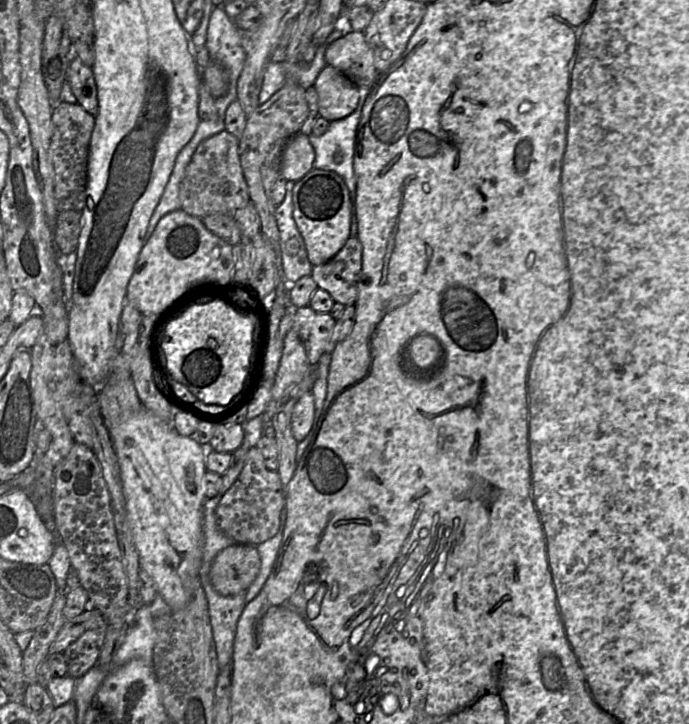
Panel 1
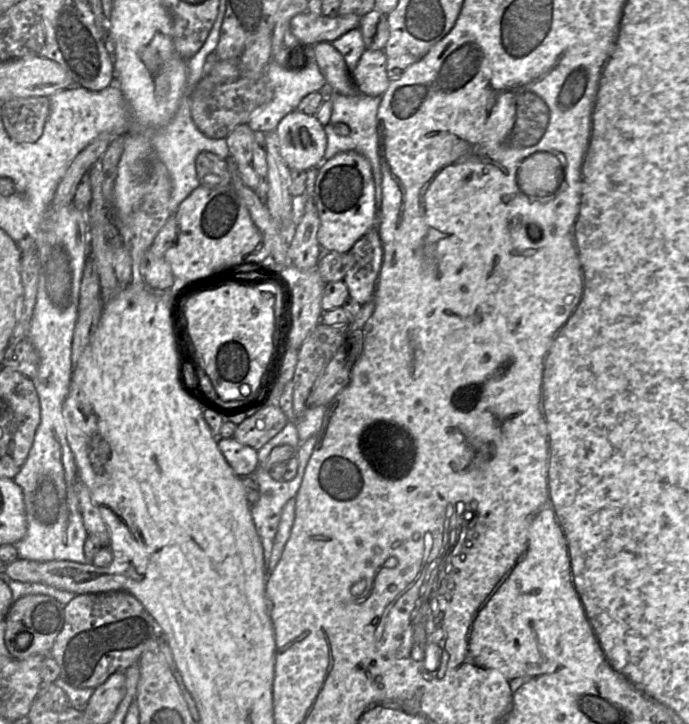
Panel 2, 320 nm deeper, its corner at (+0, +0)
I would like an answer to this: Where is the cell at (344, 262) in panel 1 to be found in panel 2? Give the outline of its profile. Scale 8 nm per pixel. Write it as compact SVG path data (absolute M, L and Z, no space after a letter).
M377 226L369 229L347 252L349 269L345 282L349 296L360 305L373 299L383 263L383 246Z

